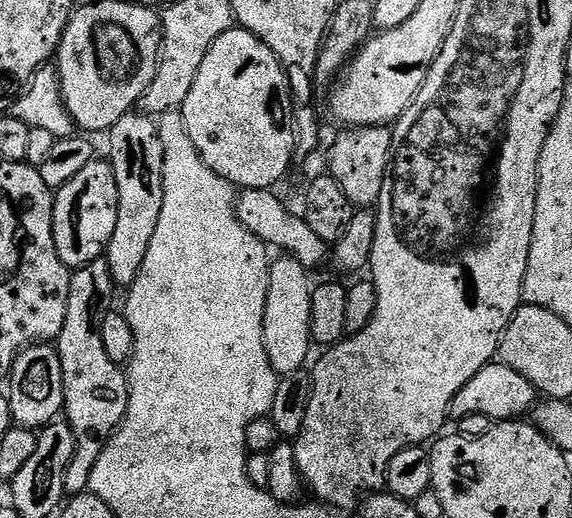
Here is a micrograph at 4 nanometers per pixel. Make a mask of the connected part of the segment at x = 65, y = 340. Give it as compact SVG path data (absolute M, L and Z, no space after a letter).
M100 258L89 262L84 268L74 269L69 286L69 311L65 313L65 326L57 341L63 375L62 415L75 439L73 462L65 474L65 493L68 497L82 496L88 491L93 466L97 466L97 458L101 458L107 439L125 418L129 402L127 373L112 362L109 354L105 354L105 346L101 342L101 326L113 310L114 304L111 303L115 295L117 289L106 259Z

